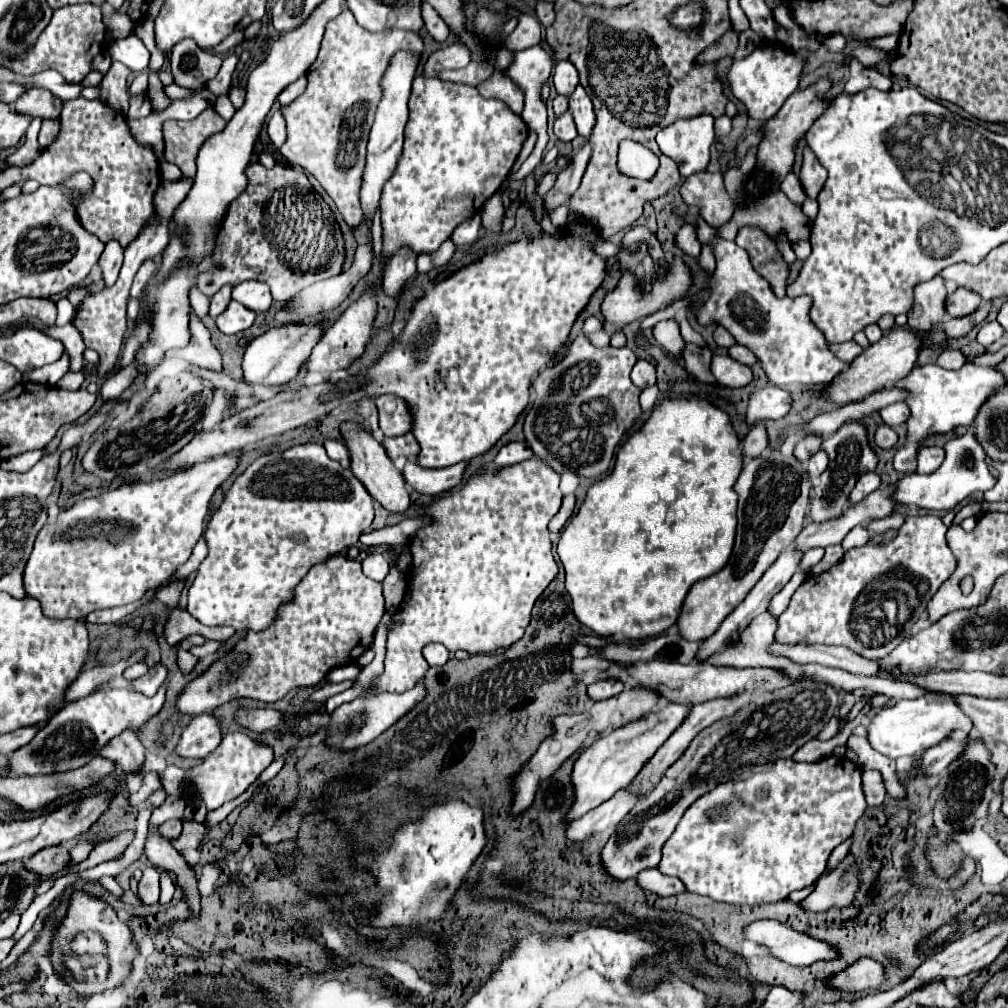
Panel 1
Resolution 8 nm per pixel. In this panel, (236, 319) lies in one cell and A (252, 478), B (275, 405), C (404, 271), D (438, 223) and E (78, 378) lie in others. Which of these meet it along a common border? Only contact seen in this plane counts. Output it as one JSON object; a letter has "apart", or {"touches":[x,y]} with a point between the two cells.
{"A":"apart","B":"apart","C":"apart","D":"apart","E":"apart"}

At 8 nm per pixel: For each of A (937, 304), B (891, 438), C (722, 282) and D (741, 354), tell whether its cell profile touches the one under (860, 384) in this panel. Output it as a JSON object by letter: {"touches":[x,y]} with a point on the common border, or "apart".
{"A":{"touches":[915,332]},"B":"apart","C":{"touches":[838,375]},"D":"apart"}

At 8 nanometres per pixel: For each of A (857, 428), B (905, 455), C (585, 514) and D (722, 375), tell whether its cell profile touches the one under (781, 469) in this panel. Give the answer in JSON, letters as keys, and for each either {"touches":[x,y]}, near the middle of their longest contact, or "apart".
{"A":{"touches":[809,502]},"B":"apart","C":{"touches":[732,547]},"D":"apart"}

